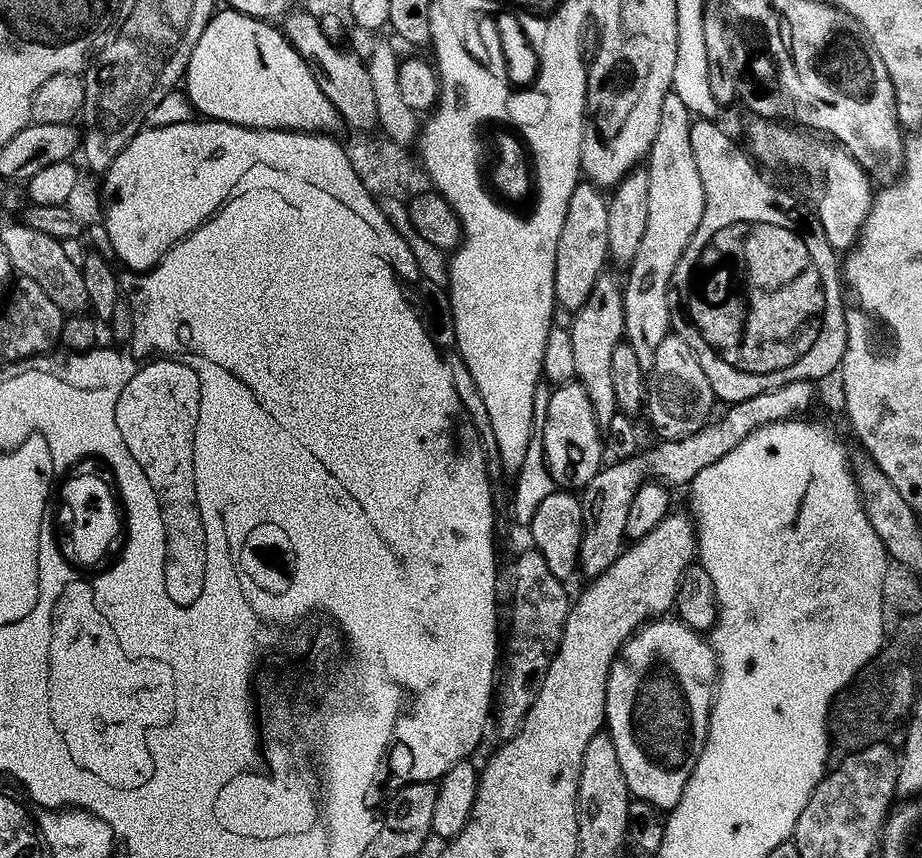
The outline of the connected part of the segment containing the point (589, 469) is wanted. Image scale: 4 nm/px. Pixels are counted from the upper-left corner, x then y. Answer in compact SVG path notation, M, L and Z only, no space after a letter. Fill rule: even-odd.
M581 383L558 384L549 391L542 442L553 485L564 490L582 490L590 478L600 472L606 456L605 441L602 427L596 421L594 406Z

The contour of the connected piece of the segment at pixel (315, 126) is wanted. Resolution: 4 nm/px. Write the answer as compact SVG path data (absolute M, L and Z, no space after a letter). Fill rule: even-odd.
M225 7L223 11L217 11L212 19L209 20L206 30L202 30L202 38L198 38L198 46L194 46L194 50L190 54L188 69L184 71L182 88L188 91L189 102L200 111L197 113L201 117L210 120L221 120L222 122L230 122L231 124L246 126L247 128L265 128L266 130L282 130L283 132L335 133L337 131L335 128L341 127L342 124L340 115L336 113L336 107L332 105L330 98L326 98L326 94L322 94L322 86L318 86L310 66L306 66L306 62L300 57L298 50L294 50L292 43L285 38L283 31L277 25L275 28L275 23L260 20L257 16L247 16L241 12L235 12L230 7Z

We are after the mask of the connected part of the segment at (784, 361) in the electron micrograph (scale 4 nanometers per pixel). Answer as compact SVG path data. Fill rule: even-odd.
M693 119L692 129L690 130L690 147L694 149L694 163L698 165L698 174L702 178L704 209L702 210L702 222L698 222L698 230L690 238L668 287L671 331L683 338L686 346L690 346L690 350L698 358L698 366L702 366L706 378L710 378L712 393L715 394L717 401L723 402L725 405L749 400L754 398L754 394L774 390L786 382L798 382L799 380L820 382L823 376L828 376L831 372L833 375L839 369L846 350L846 318L844 317L842 276L838 271L838 256L832 247L832 243L826 238L824 228L820 225L819 220L813 218L809 213L808 217L796 205L796 200L790 193L775 188L756 169L757 161L745 149L744 153L736 143L734 137L726 134L726 130L716 120Z

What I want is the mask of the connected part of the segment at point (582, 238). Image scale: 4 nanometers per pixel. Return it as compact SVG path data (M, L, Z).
M578 182L570 194L570 206L566 206L566 222L558 238L555 250L555 298L563 310L575 312L588 300L596 280L605 269L608 260L606 214L608 202L605 193L591 182Z

